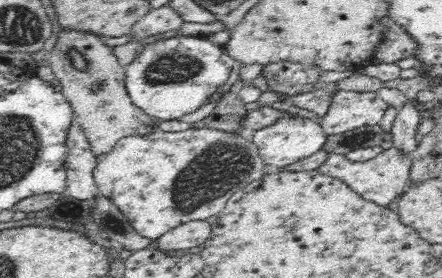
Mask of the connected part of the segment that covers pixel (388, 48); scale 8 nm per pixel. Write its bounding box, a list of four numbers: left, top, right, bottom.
[375,18,419,64]

